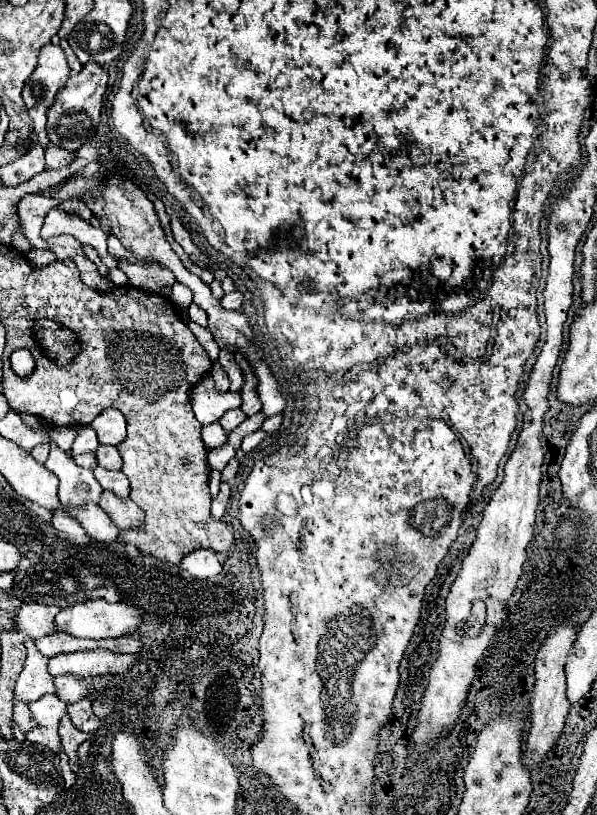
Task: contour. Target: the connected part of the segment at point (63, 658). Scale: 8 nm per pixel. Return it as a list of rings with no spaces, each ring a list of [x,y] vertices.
[[[96,649],[96,651],[56,655],[48,661],[48,669],[52,677],[60,673],[92,677],[92,675],[106,675],[106,673],[126,673],[130,671],[130,667],[134,667],[136,661],[138,655],[120,655],[106,649]]]

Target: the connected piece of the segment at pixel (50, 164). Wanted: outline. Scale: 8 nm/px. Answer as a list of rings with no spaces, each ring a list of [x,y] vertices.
[[[48,143],[45,149],[45,165],[47,169],[60,169],[70,165],[76,159],[74,151],[66,151],[62,147],[54,147],[52,143]]]

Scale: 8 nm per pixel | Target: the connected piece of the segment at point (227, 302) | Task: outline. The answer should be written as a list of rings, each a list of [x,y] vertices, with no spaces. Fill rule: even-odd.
[[[232,291],[232,293],[226,293],[224,299],[222,299],[222,305],[226,309],[234,309],[234,311],[240,311],[242,307],[242,301],[244,301],[244,295],[240,291]]]

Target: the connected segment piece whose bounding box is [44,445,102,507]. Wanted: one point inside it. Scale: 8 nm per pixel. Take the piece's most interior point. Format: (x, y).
(77, 485)

